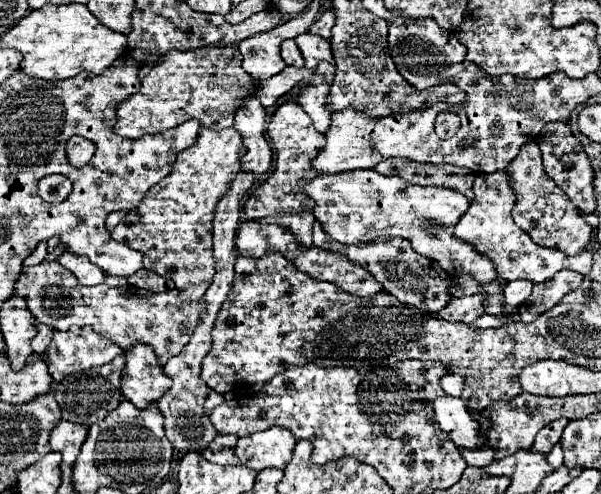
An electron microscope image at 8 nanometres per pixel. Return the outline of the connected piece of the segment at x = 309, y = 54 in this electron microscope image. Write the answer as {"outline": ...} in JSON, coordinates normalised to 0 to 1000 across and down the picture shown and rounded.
{"outline":[[[504,67],[491,79],[494,95],[501,99],[504,107],[504,119],[507,119],[507,136],[514,140],[524,140],[531,132],[531,123],[547,123],[557,132],[554,123],[554,107],[551,107],[551,87],[541,83],[541,79],[531,79],[517,67]]]}

